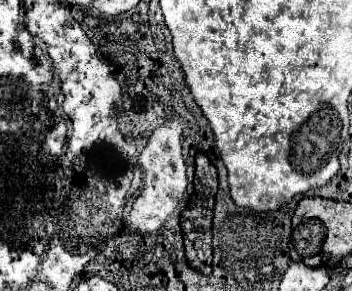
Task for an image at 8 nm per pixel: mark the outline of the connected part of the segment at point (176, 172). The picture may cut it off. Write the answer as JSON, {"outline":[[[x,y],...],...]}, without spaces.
{"outline":[[[164,123],[158,127],[146,149],[138,155],[138,163],[144,169],[144,189],[134,201],[134,207],[128,217],[128,227],[140,231],[142,235],[154,233],[162,227],[166,217],[178,207],[180,197],[186,191],[186,165],[182,159],[182,127],[178,123]]]}

